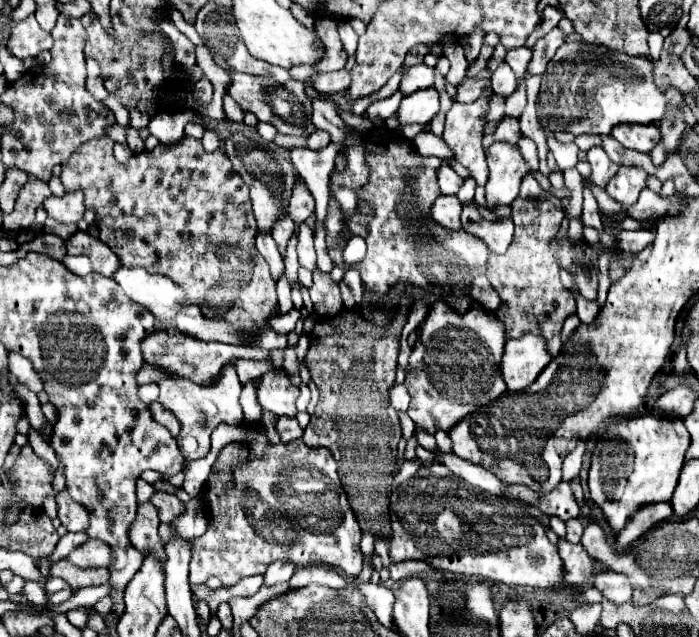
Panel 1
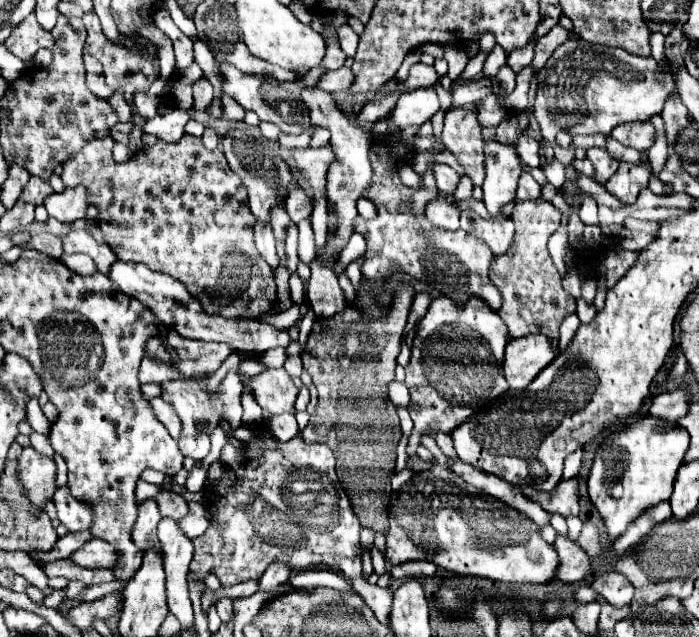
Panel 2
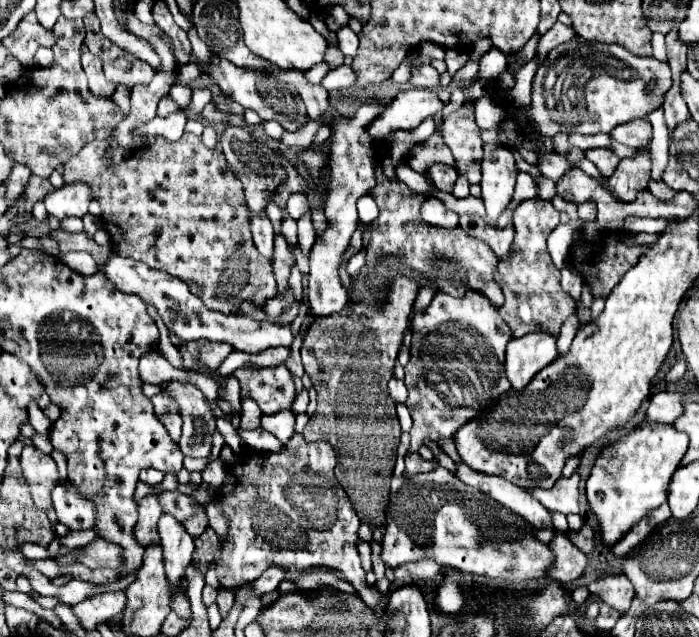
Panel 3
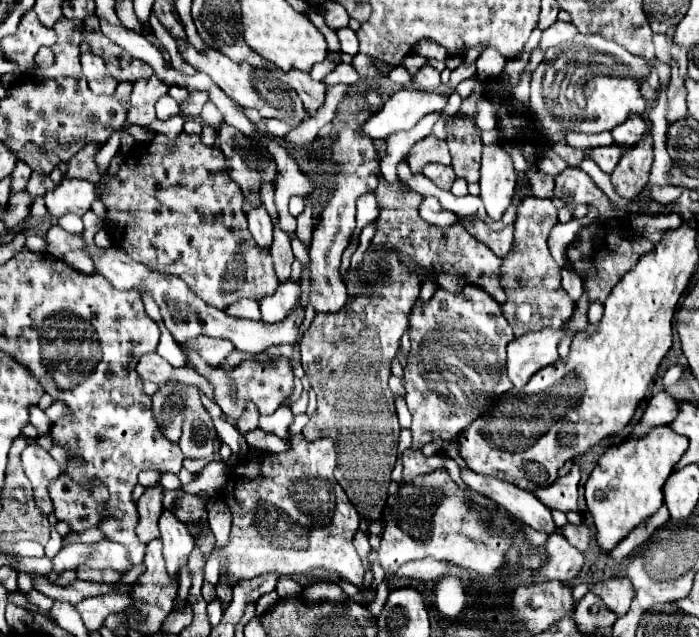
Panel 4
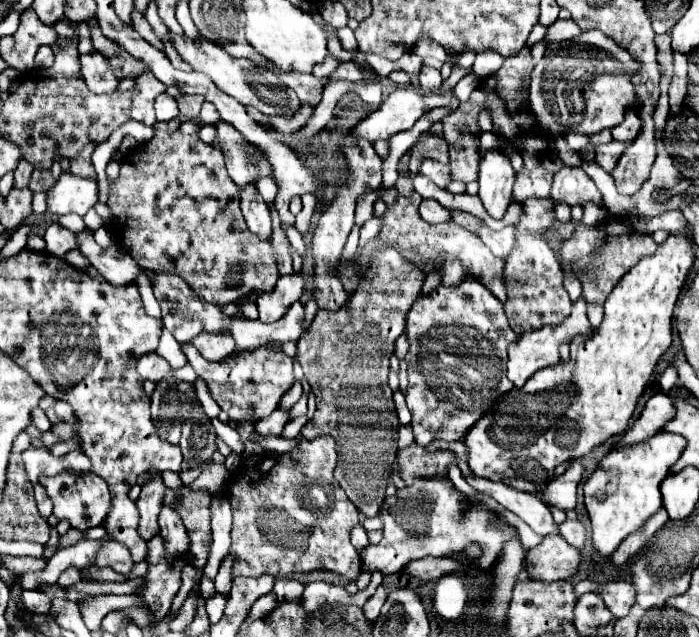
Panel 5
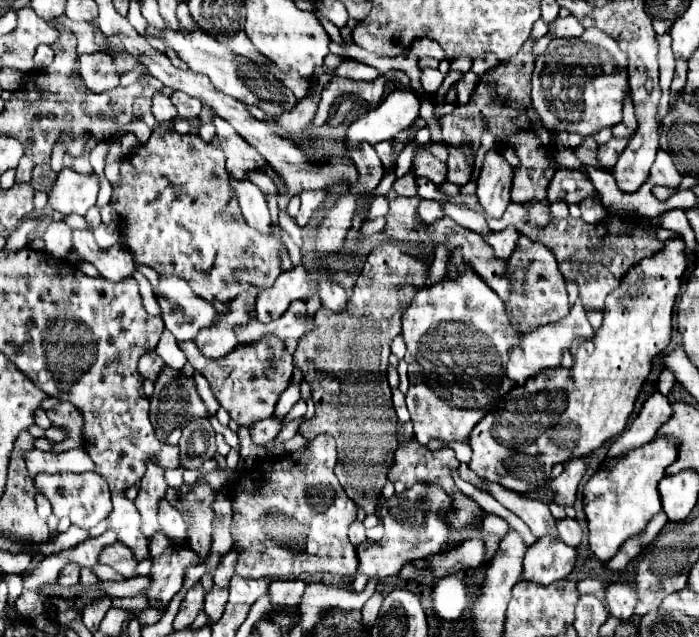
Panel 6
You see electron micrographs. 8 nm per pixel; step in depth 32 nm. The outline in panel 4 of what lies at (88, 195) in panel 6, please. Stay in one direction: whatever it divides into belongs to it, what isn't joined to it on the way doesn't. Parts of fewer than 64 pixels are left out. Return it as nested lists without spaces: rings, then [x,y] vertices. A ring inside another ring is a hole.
[[[62,178],[62,182],[46,192],[46,208],[52,216],[60,218],[68,212],[84,216],[92,202],[98,200],[98,192],[96,186],[88,180],[80,180],[80,178]]]

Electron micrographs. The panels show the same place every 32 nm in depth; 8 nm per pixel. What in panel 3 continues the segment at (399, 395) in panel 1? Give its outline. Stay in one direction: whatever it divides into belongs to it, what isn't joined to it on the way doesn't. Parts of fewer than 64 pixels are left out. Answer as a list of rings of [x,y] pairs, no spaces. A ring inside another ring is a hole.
[[[392,378],[392,380],[388,382],[388,388],[390,388],[390,396],[392,396],[396,402],[406,402],[408,392],[406,392],[406,386],[404,386],[402,380]]]

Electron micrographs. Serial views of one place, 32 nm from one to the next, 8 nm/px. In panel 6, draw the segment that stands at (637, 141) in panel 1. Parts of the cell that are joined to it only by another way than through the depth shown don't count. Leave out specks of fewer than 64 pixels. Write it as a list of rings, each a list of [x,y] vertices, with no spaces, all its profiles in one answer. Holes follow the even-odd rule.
[[[624,100],[624,112],[622,112],[622,122],[612,128],[616,138],[630,138],[636,132],[636,118],[634,118],[634,108],[630,100]]]

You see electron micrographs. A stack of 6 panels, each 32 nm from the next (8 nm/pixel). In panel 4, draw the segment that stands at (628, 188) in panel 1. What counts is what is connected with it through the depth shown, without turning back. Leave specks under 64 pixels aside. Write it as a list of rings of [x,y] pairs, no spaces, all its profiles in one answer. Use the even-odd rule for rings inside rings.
[[[648,108],[648,112],[644,112],[644,116],[642,116],[648,124],[648,136],[644,136],[644,140],[640,140],[640,144],[636,144],[636,148],[628,148],[612,172],[612,184],[614,184],[616,192],[624,198],[634,198],[644,188],[644,184],[648,182],[648,176],[650,176],[650,166],[654,160],[652,122],[648,120],[650,110],[652,108]]]

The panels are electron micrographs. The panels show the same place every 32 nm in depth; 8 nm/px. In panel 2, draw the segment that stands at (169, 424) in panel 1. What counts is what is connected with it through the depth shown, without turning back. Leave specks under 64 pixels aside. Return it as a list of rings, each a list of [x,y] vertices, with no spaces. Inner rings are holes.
[[[158,396],[158,398],[152,398],[150,402],[152,402],[152,408],[154,408],[156,418],[168,428],[170,436],[172,436],[174,440],[178,440],[182,426],[180,426],[180,418],[174,414],[176,410],[174,410],[170,404],[164,404],[164,400],[160,400],[160,396]]]

